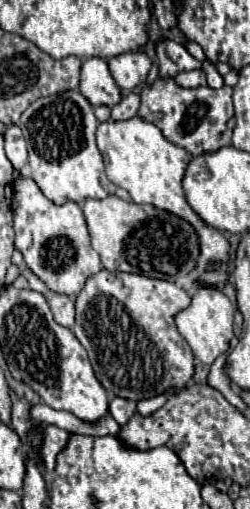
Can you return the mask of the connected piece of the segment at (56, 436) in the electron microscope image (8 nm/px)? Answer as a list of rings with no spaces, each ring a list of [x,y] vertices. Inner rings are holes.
[[[45,425],[43,431],[45,431],[45,441],[43,441],[43,447],[41,447],[43,471],[45,471],[47,481],[51,481],[51,475],[53,475],[55,465],[57,465],[57,455],[67,447],[71,433],[65,431],[65,429],[59,429],[59,427],[47,427],[47,425]]]

